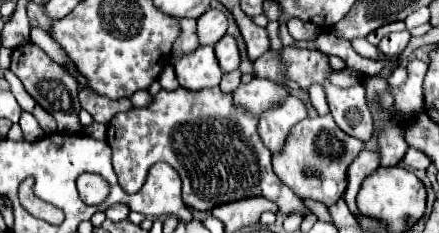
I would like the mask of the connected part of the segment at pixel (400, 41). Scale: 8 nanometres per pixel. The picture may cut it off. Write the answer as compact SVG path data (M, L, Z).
M403 30L403 32L395 32L395 34L389 34L385 36L381 42L379 42L379 52L385 54L387 58L397 58L405 46L409 44L409 32Z

